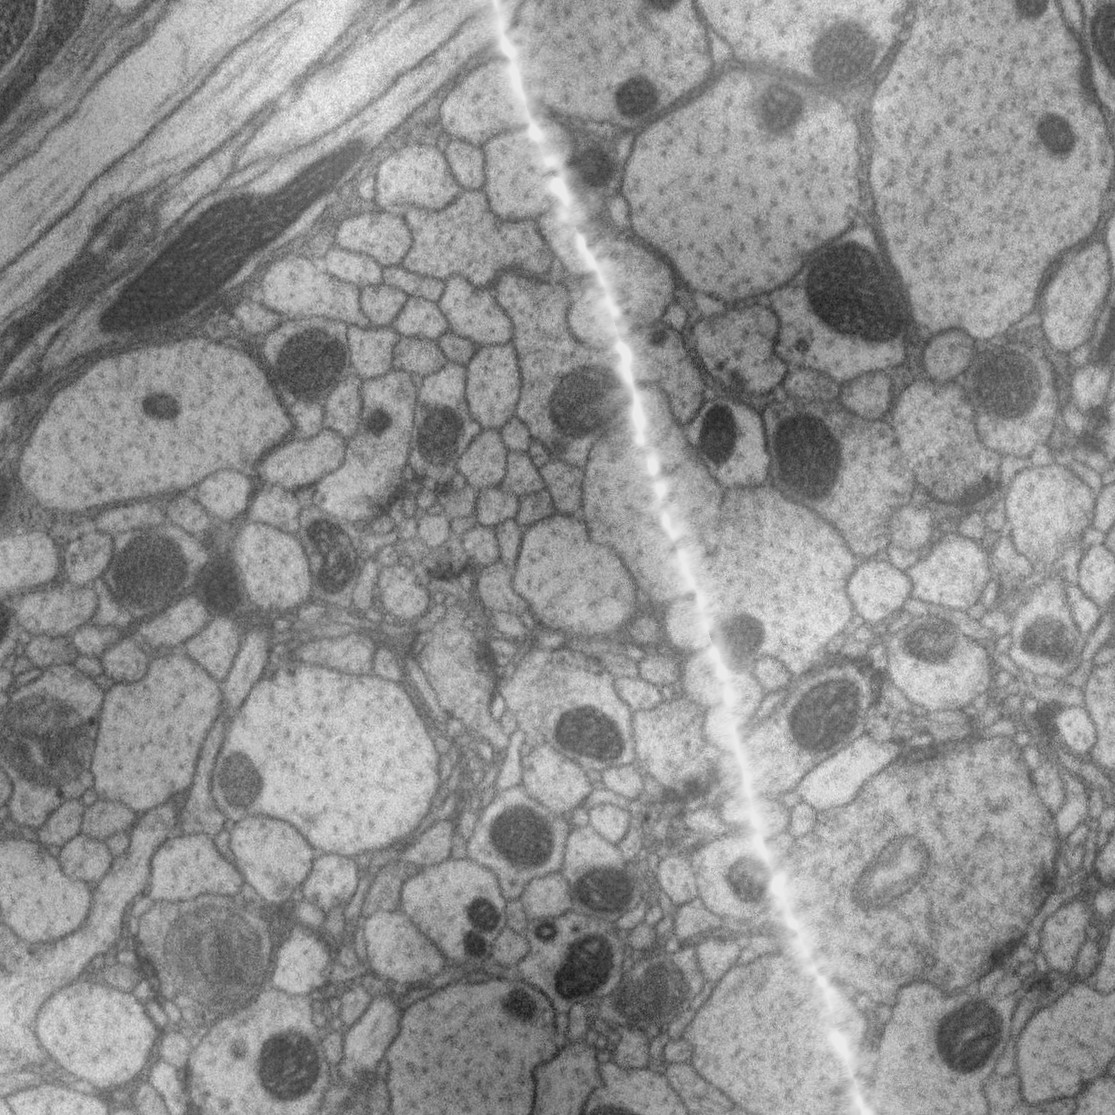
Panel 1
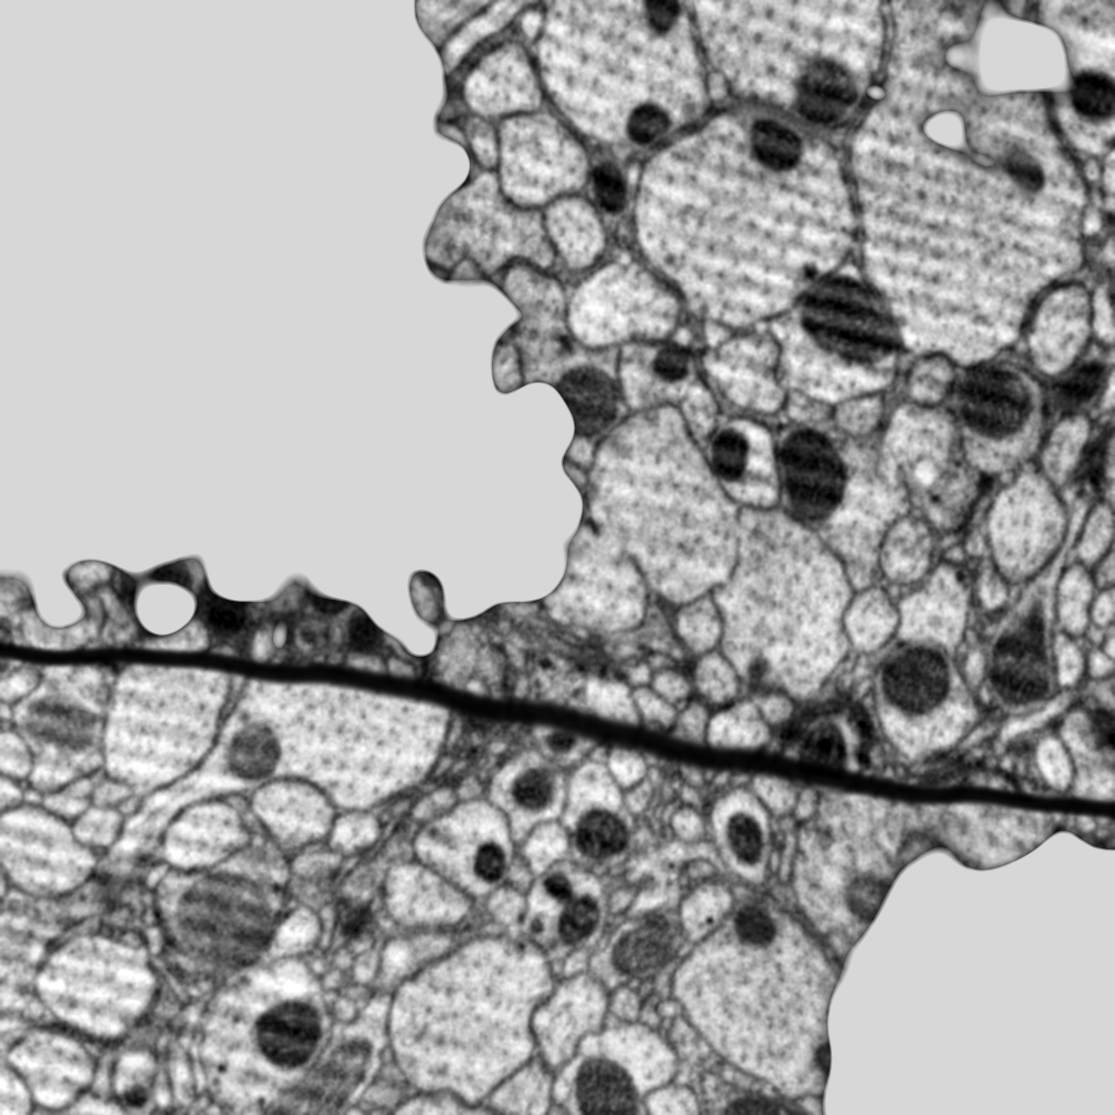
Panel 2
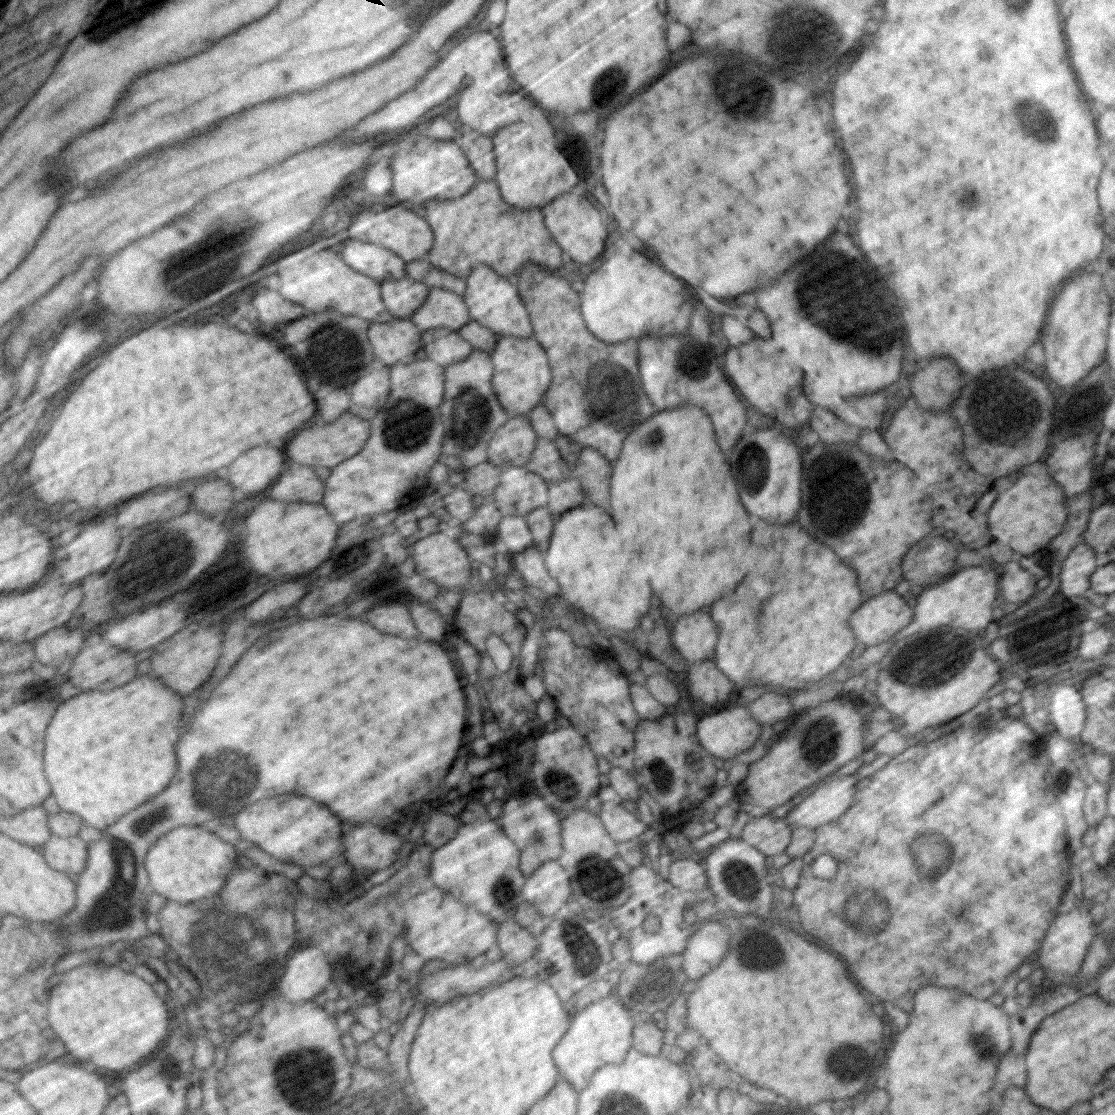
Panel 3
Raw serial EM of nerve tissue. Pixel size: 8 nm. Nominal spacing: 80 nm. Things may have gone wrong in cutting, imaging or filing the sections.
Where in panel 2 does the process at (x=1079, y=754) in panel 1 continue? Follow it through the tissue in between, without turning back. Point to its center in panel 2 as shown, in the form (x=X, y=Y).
(x=1052, y=760)

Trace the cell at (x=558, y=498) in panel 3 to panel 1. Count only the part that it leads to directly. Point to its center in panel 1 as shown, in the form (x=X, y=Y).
(x=533, y=507)

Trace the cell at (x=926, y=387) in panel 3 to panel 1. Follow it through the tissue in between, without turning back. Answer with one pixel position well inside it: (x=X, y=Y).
(x=949, y=354)

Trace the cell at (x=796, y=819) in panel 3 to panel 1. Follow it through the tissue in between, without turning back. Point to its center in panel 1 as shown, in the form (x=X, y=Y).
(x=831, y=785)

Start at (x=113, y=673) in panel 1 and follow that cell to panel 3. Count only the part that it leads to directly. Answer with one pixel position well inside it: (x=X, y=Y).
(x=95, y=669)

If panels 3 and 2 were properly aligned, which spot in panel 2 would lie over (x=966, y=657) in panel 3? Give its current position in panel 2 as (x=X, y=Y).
(x=943, y=683)

